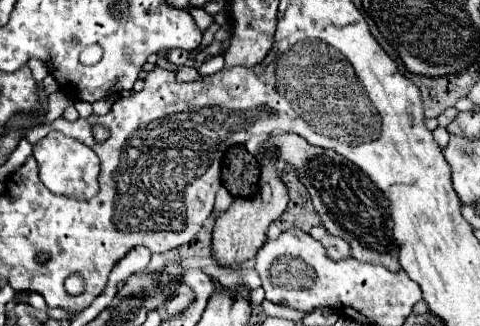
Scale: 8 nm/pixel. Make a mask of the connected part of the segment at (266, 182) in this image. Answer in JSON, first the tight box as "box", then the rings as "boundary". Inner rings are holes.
{"box":[211,167,289,269],"boundary":[[[263,167],[261,179],[259,179],[259,191],[253,199],[235,199],[229,211],[217,219],[213,241],[211,241],[211,257],[217,265],[229,267],[229,269],[241,269],[243,263],[249,263],[257,249],[265,243],[265,231],[271,221],[275,221],[287,207],[289,195],[279,179],[279,173],[275,169]]]}

